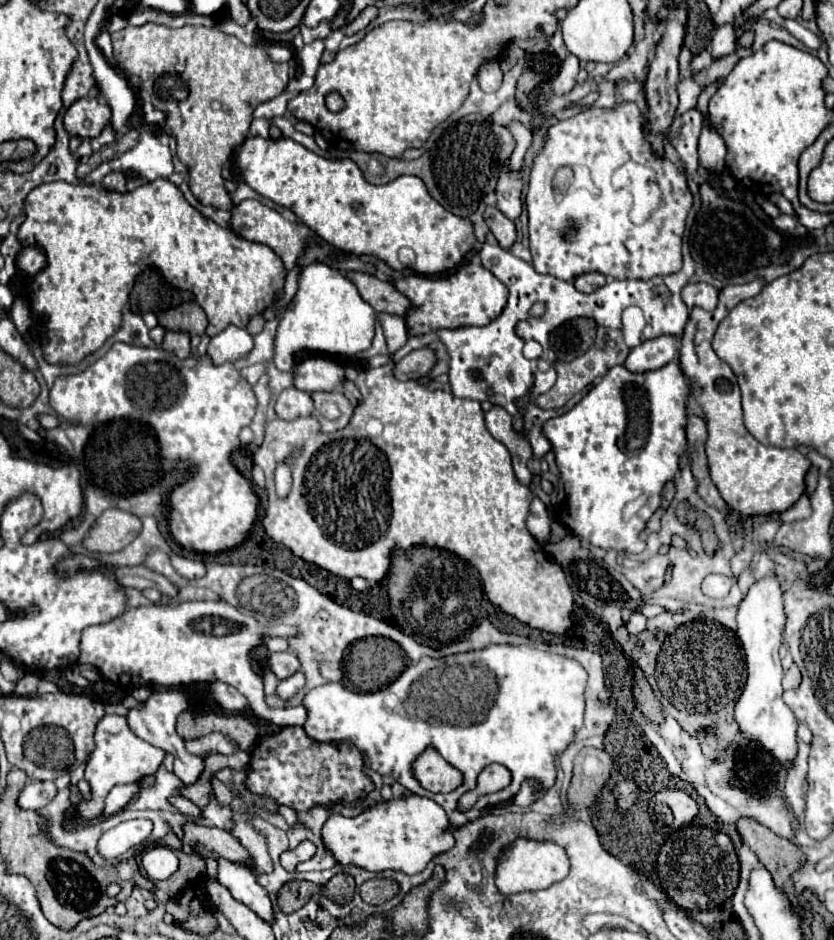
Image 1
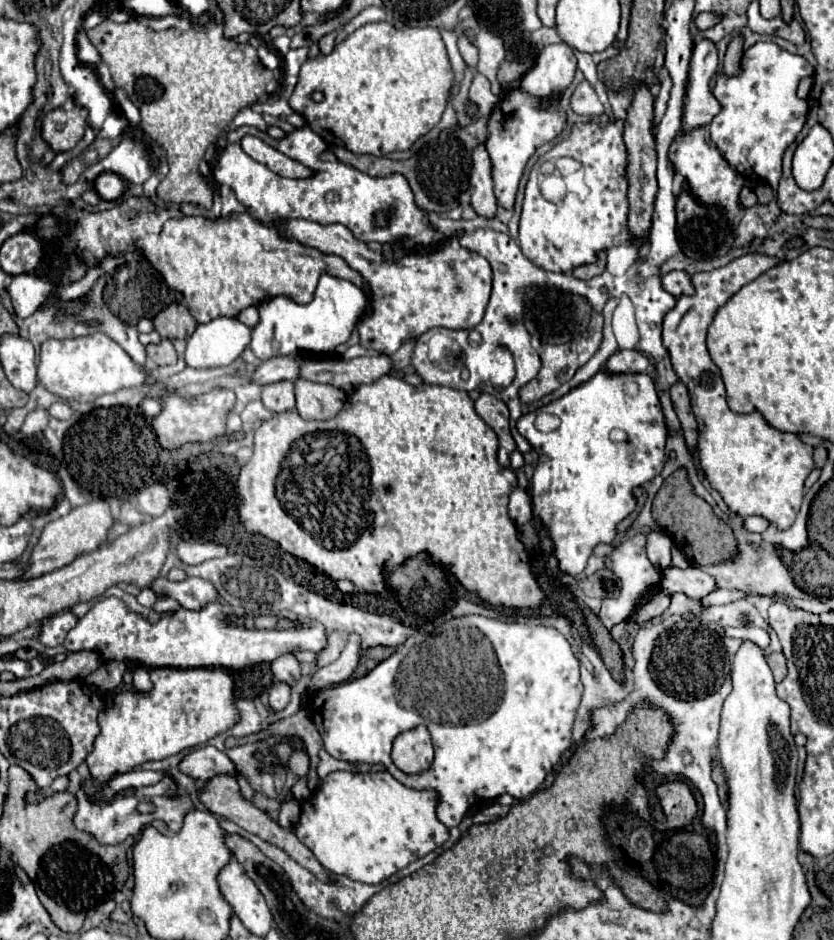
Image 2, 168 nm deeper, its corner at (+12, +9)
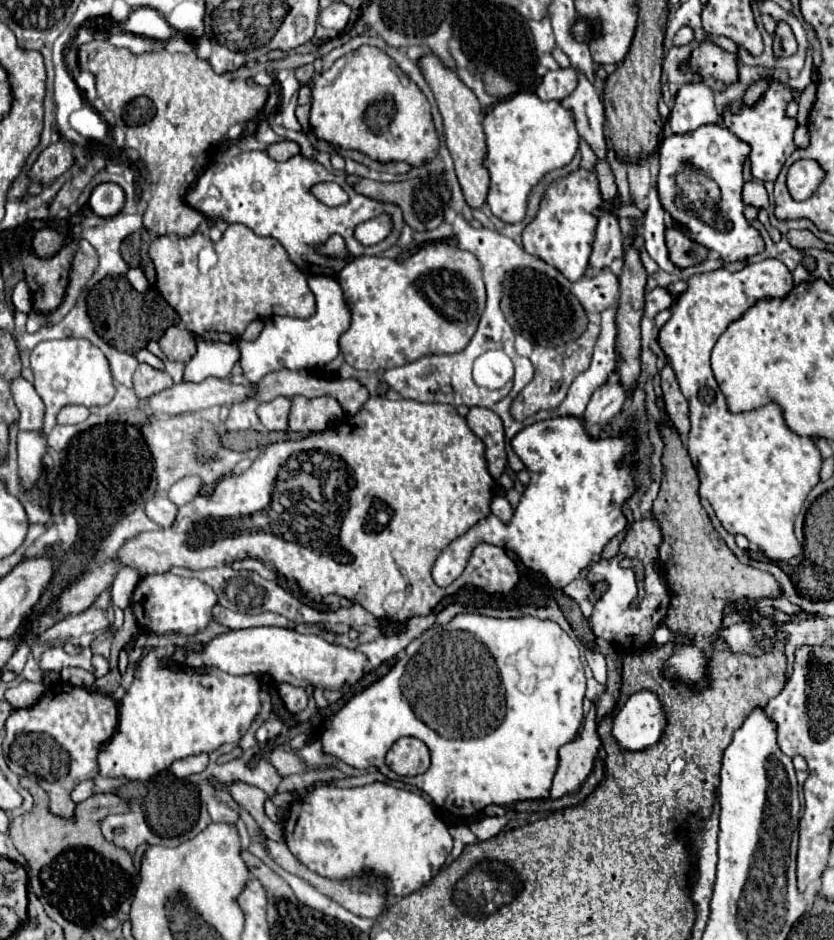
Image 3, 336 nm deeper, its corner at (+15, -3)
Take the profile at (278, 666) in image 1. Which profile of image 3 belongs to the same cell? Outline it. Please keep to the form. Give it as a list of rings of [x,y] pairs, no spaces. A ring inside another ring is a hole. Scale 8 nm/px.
[[[280,684],[280,696],[282,696],[286,708],[294,714],[302,712],[308,704],[308,696],[306,696],[304,688],[296,688],[296,686],[290,686],[290,684]]]

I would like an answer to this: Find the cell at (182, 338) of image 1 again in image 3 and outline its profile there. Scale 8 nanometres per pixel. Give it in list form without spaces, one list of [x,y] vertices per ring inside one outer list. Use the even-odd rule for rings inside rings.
[[[140,364],[136,374],[134,374],[134,392],[136,392],[136,396],[140,400],[166,390],[172,384],[174,382],[172,382],[172,378],[166,372],[158,372],[152,366],[148,366],[148,364]]]

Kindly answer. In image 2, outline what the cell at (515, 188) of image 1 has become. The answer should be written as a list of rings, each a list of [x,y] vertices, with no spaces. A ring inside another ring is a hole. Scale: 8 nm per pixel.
[[[521,88],[511,90],[497,104],[497,108],[493,110],[489,118],[489,138],[485,146],[491,158],[491,166],[493,166],[493,184],[495,184],[495,196],[497,196],[499,206],[513,210],[517,186],[519,186],[527,160],[533,156],[535,148],[553,140],[563,130],[563,124],[565,124],[565,114],[557,108],[557,104],[549,108],[541,108],[539,100],[523,92]]]

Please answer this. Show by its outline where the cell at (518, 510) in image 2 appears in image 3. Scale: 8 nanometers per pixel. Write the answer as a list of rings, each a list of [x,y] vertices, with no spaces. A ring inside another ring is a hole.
[[[494,496],[494,498],[492,498],[492,502],[490,502],[490,512],[492,512],[494,516],[498,516],[502,522],[508,522],[508,520],[512,518],[512,514],[514,514],[510,502],[508,502],[504,496]]]

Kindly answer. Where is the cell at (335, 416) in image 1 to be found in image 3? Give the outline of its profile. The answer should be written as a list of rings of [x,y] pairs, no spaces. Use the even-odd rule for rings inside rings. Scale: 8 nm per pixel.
[[[292,398],[292,412],[290,412],[290,430],[294,432],[322,432],[328,430],[344,420],[344,412],[340,404],[330,398]]]

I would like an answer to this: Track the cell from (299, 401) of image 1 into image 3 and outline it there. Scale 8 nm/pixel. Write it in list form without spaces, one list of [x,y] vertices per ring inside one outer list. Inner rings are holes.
[[[274,398],[270,402],[262,402],[258,406],[258,418],[268,430],[286,430],[290,414],[288,398]]]

